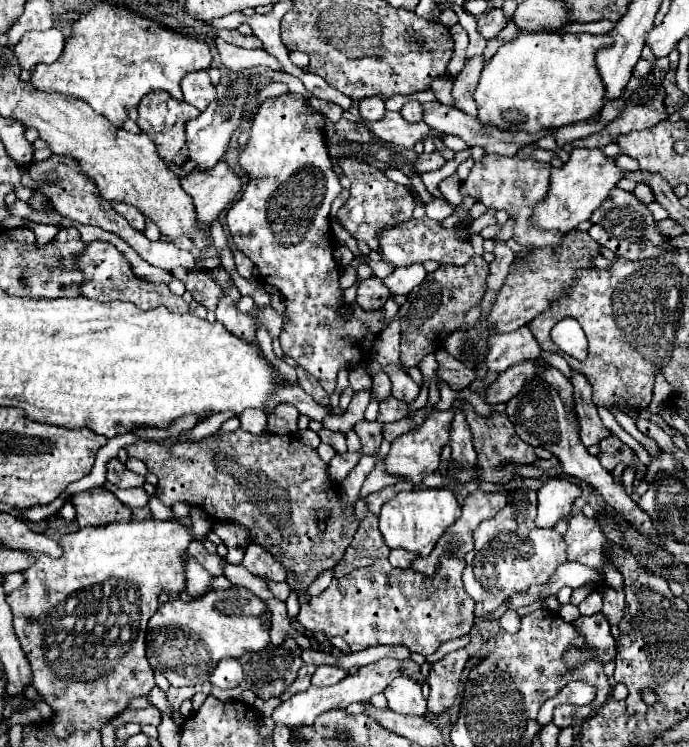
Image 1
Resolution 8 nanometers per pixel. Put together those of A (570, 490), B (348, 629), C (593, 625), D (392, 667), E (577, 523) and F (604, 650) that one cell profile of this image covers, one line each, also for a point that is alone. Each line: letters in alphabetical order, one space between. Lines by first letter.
A
B
C F
D
E

